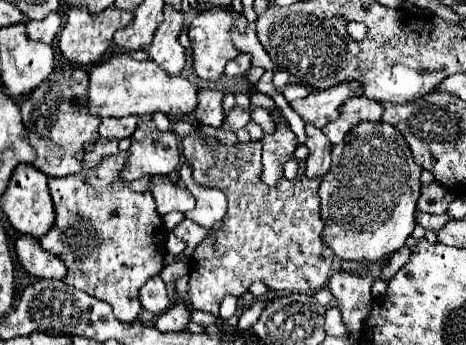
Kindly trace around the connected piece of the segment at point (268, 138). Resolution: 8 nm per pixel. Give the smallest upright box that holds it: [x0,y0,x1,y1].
[261,109,299,185]

